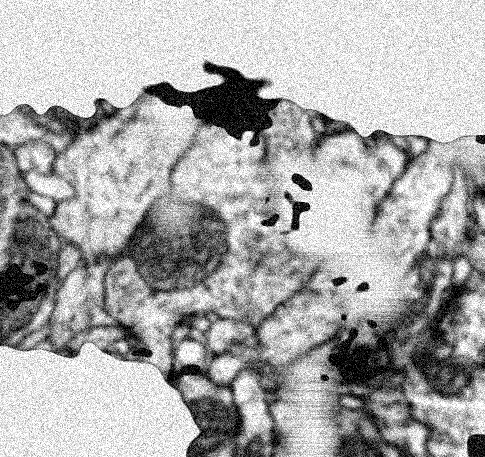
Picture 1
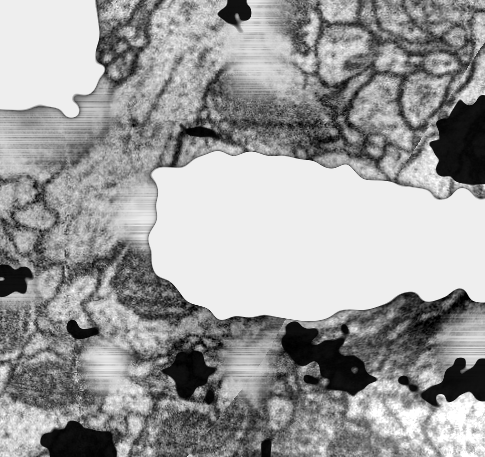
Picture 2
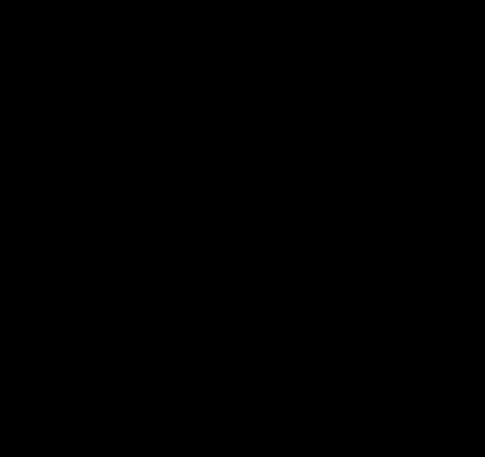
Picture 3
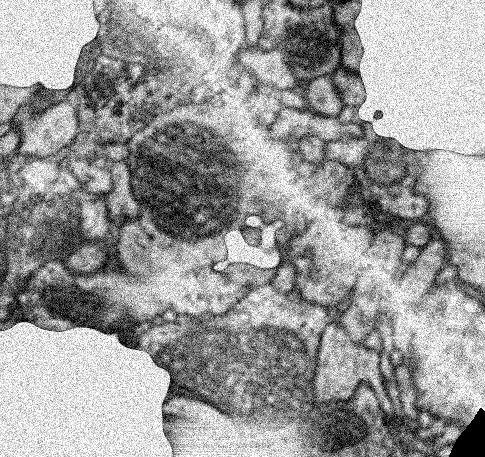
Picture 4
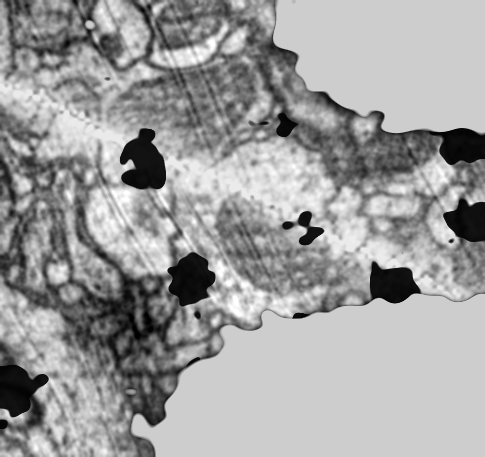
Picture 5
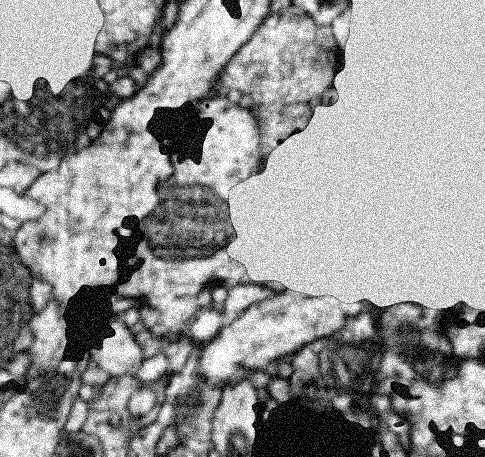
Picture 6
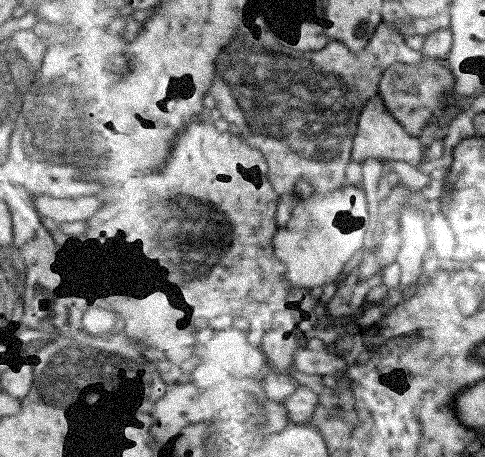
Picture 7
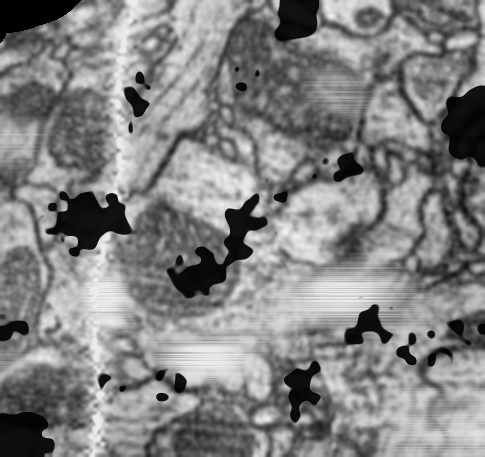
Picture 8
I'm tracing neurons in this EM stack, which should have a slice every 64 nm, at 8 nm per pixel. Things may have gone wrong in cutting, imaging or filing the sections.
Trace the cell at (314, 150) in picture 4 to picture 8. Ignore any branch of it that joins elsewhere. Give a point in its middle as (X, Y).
(259, 376)

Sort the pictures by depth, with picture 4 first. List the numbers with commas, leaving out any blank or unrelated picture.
4, 5, 7, 8, 2, 1, 6

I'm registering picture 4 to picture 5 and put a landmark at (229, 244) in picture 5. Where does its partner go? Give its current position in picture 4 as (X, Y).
(233, 193)

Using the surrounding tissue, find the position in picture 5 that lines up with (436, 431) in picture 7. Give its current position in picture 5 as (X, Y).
(66, 436)

